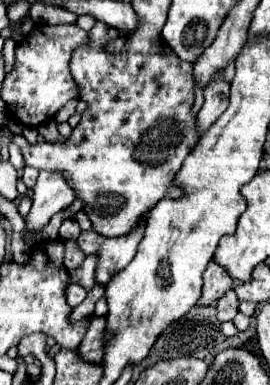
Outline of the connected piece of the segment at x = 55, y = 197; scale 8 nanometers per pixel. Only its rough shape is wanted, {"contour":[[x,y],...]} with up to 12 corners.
{"contour":[[40,172],[26,228],[36,236],[74,200],[60,174]]}

